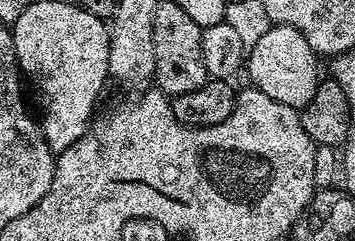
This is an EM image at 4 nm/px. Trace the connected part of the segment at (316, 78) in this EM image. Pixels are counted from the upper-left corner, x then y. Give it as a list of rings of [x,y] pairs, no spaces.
[[[286,24],[270,26],[267,34],[263,34],[263,38],[259,38],[259,42],[255,42],[255,46],[247,52],[252,87],[267,94],[267,98],[275,98],[298,110],[304,110],[311,98],[315,98],[315,90],[323,76],[317,69],[317,60],[318,53],[313,51],[307,38]]]

